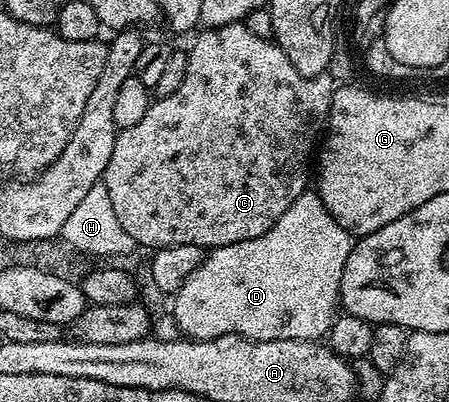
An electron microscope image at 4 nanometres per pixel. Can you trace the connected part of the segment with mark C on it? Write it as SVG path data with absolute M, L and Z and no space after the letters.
M246 24L216 25L202 30L204 33L186 50L187 66L185 79L181 79L181 87L173 91L173 95L152 100L149 111L133 127L118 130L113 143L113 155L109 155L109 163L103 172L102 185L109 191L109 200L113 203L113 212L121 223L124 234L131 237L147 251L164 249L165 247L181 247L181 243L189 243L201 247L205 251L220 249L229 243L241 243L245 239L257 239L257 235L265 235L285 211L297 199L297 195L308 192L307 180L313 177L313 154L317 142L327 125L327 117L331 113L331 95L333 84L330 76L306 77L289 63L285 51L276 45L274 40L266 41L253 35Z

